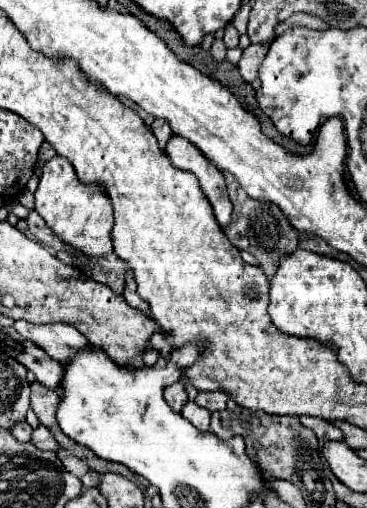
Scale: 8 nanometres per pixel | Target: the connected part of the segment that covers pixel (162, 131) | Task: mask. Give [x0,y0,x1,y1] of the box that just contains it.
[150,120,174,152]

